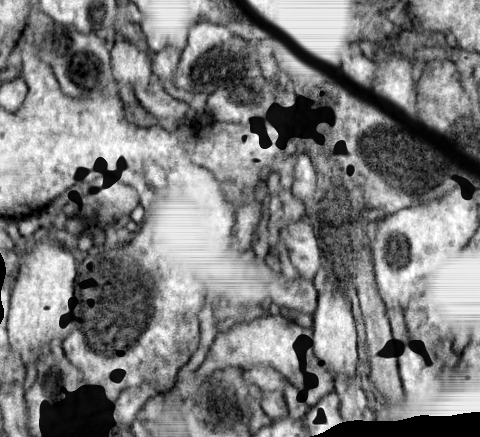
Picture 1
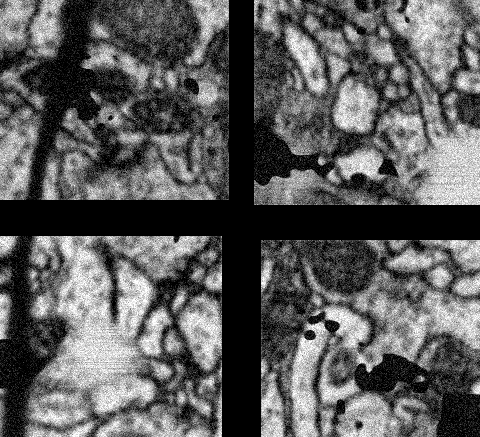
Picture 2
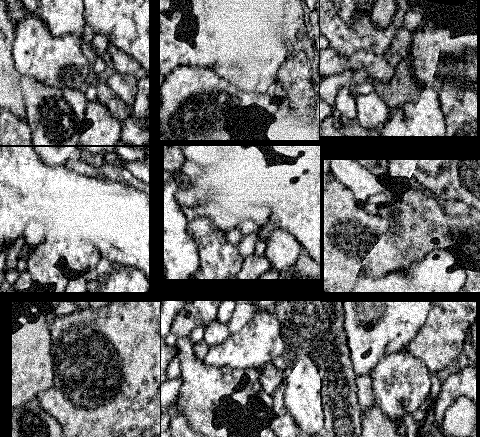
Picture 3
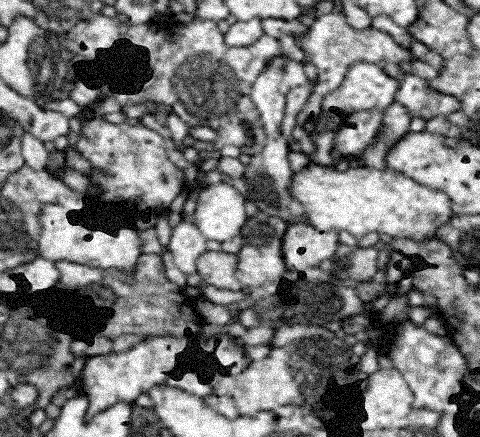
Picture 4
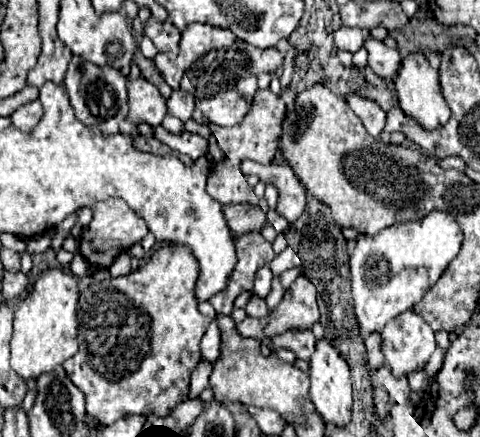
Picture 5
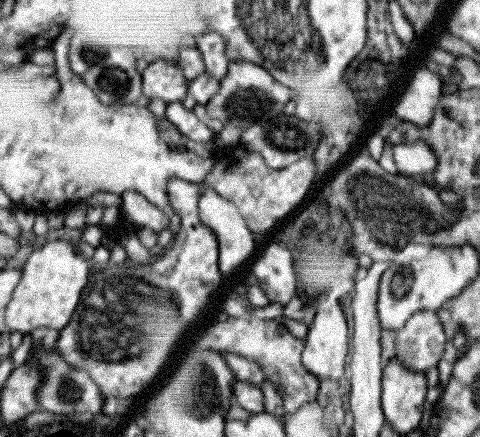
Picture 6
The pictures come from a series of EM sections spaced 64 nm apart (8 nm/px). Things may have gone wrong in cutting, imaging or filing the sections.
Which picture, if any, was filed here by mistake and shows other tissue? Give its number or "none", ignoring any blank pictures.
4

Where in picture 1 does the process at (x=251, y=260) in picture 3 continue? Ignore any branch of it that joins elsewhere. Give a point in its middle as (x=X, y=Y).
(x=294, y=209)

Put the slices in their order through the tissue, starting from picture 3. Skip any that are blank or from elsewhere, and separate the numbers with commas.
3, 5, 1, 6, 2

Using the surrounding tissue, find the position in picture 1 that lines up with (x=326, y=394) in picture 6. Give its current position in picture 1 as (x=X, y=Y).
(x=343, y=379)

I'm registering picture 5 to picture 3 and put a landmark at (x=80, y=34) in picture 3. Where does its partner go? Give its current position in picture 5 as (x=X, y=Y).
(x=125, y=15)

